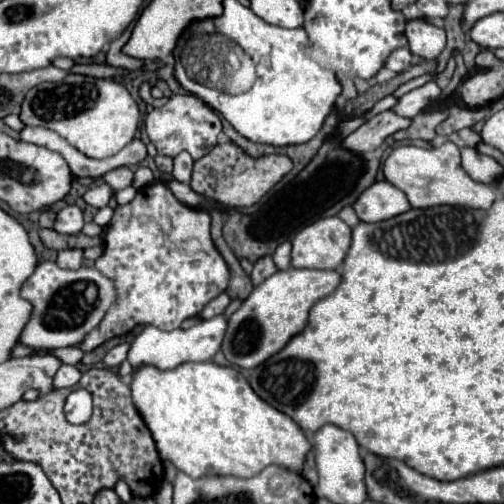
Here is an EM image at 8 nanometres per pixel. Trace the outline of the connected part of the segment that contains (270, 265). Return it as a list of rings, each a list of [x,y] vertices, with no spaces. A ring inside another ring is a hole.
[[[261,257],[261,259],[255,263],[253,273],[251,273],[253,285],[255,285],[255,287],[261,285],[261,283],[263,283],[267,277],[271,277],[275,271],[277,271],[277,267],[275,267],[275,263],[271,261],[271,257]]]

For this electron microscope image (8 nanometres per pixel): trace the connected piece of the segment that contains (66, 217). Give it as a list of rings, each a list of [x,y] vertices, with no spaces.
[[[67,205],[57,213],[53,229],[63,235],[75,235],[83,227],[83,213],[77,205]]]

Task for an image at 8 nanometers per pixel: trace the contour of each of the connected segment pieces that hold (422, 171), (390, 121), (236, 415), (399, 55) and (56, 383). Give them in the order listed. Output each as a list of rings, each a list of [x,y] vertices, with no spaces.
[[[451,141],[437,149],[423,149],[417,145],[399,145],[391,151],[383,165],[385,179],[399,187],[413,207],[435,207],[435,205],[461,205],[471,209],[489,209],[489,205],[499,197],[493,185],[473,181],[461,167],[459,147]]]
[[[383,111],[373,115],[367,123],[363,123],[357,131],[347,135],[343,139],[343,147],[363,153],[363,151],[373,151],[377,149],[389,135],[407,129],[411,125],[411,119],[401,117],[393,111]]]
[[[181,363],[175,369],[161,371],[153,365],[141,365],[133,371],[131,381],[133,403],[141,413],[145,425],[153,433],[153,441],[163,461],[171,461],[179,471],[193,479],[203,475],[233,475],[233,477],[255,477],[267,465],[281,465],[289,471],[301,473],[305,455],[311,443],[301,433],[299,425],[265,403],[247,383],[247,379],[235,367],[223,367],[217,363]]]
[[[401,47],[401,49],[397,49],[397,51],[393,51],[393,53],[389,55],[389,59],[387,59],[387,69],[395,71],[395,73],[403,73],[403,71],[409,67],[411,61],[413,61],[413,53],[411,53],[407,47]]]
[[[61,365],[59,371],[53,377],[53,389],[63,389],[63,387],[73,387],[81,379],[81,371],[73,365]]]

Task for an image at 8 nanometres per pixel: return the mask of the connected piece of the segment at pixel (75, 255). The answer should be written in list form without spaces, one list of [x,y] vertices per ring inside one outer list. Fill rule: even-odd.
[[[65,249],[57,253],[57,265],[63,269],[79,269],[83,263],[83,251],[81,249]]]

